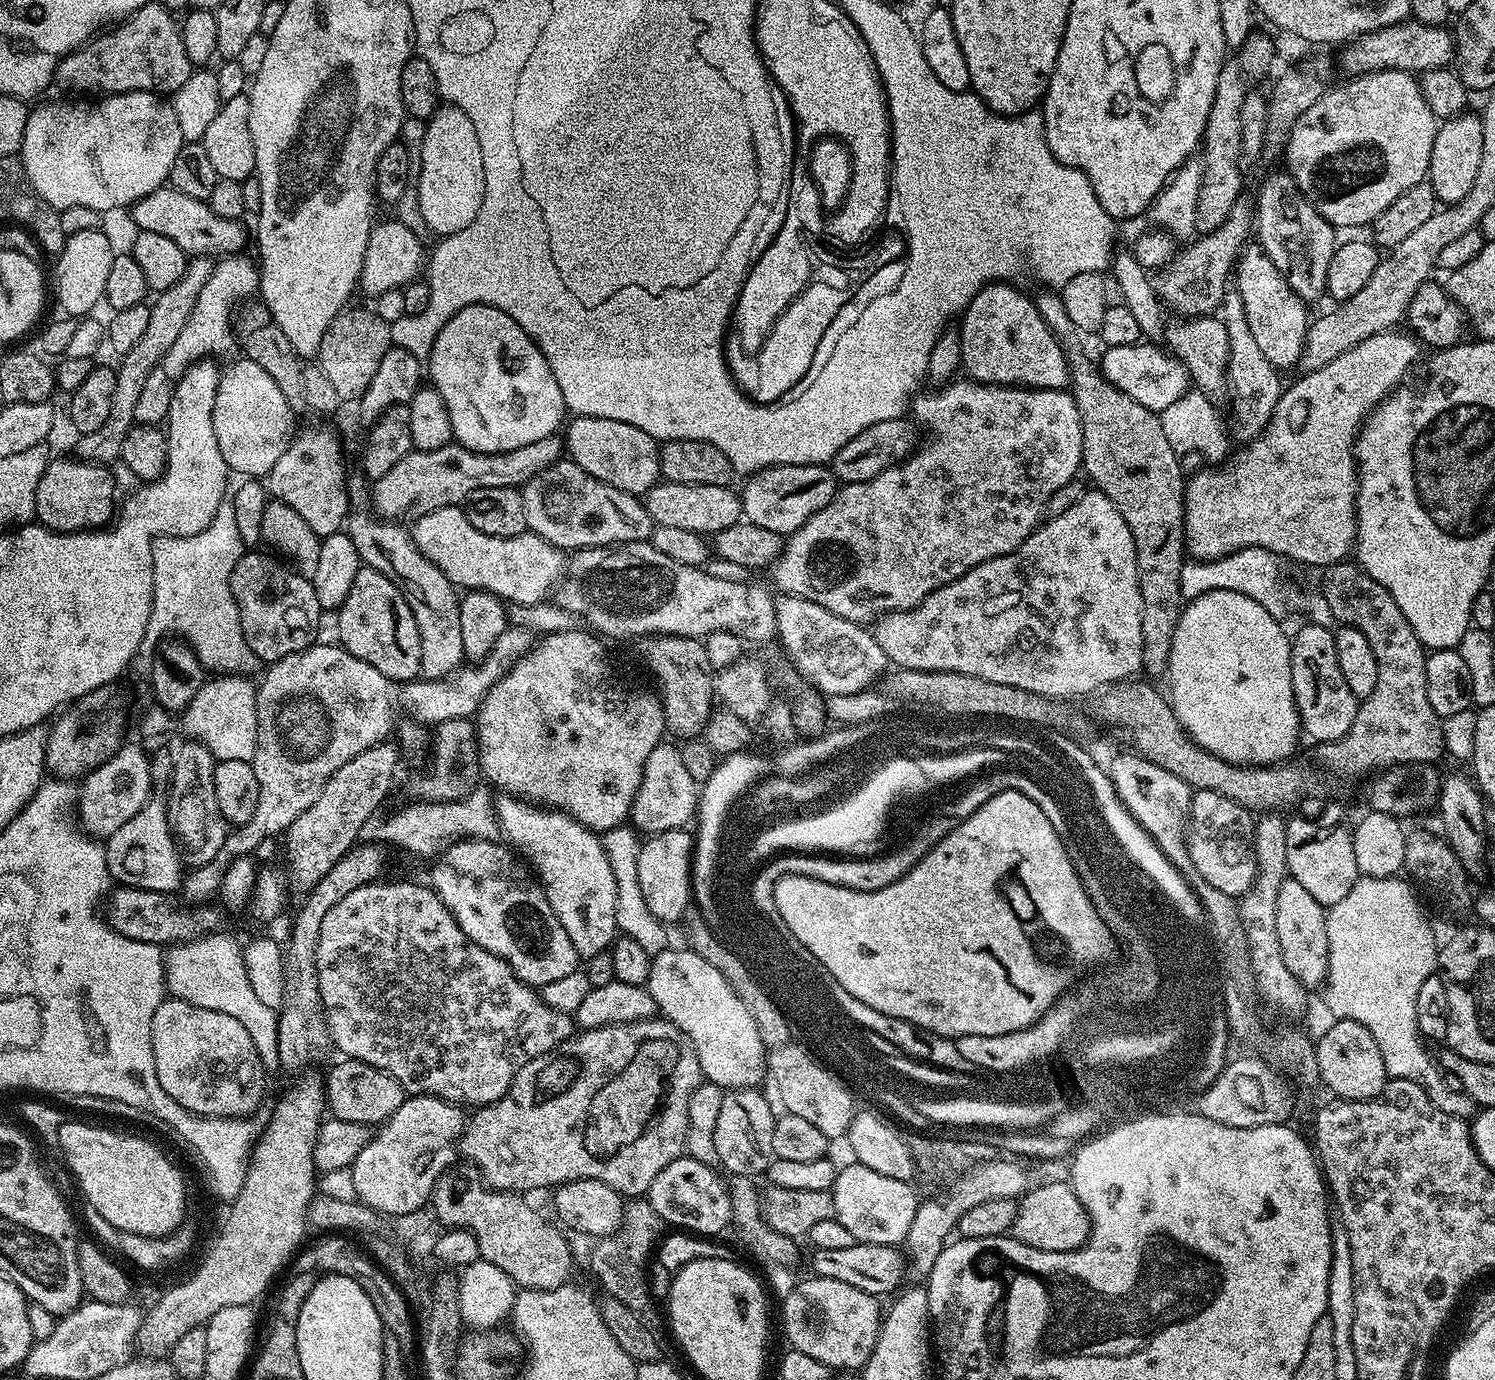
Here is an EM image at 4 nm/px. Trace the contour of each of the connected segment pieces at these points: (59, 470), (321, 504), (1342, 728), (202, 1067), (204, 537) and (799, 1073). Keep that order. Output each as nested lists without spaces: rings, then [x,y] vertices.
[[[79,458],[71,459],[49,459],[38,482],[35,519],[51,532],[99,530],[113,519],[117,511],[116,480],[103,464],[89,464]]]
[[[332,432],[299,433],[266,477],[267,491],[290,506],[321,538],[345,527],[350,515],[349,483],[350,476],[344,473],[344,452]]]
[[[1304,624],[1291,637],[1292,653],[1290,654],[1290,670],[1292,671],[1292,693],[1296,699],[1296,712],[1300,715],[1300,727],[1305,737],[1315,742],[1335,742],[1342,739],[1354,726],[1358,701],[1350,686],[1346,686],[1346,678],[1342,678],[1342,669],[1338,667],[1338,650],[1334,650],[1335,631],[1320,624]]]
[[[166,998],[154,1010],[152,1019],[152,1045],[154,1046],[154,1066],[162,1090],[174,1098],[188,1112],[197,1116],[242,1116],[251,1117],[252,1111],[264,1096],[264,1072],[266,1065],[258,1054],[250,1034],[242,1027],[242,1022],[222,1014],[218,1010],[206,1010],[185,1000]]]
[[[225,498],[218,506],[218,510],[214,514],[214,518],[210,522],[210,526],[206,526],[206,530],[202,530],[193,536],[157,536],[152,542],[152,569],[154,570],[154,602],[150,610],[150,622],[146,626],[146,634],[144,635],[144,648],[150,650],[156,643],[159,645],[165,638],[173,632],[173,637],[179,638],[183,643],[187,644],[196,656],[200,659],[200,664],[212,674],[252,674],[258,667],[256,655],[250,650],[250,646],[246,642],[246,638],[242,634],[242,618],[240,611],[236,605],[234,594],[230,590],[230,574],[234,570],[234,566],[239,562],[240,557],[244,555],[246,546],[242,542],[242,534],[238,534],[238,521],[234,519],[234,506],[231,499]]]
[[[782,1044],[770,1056],[770,1076],[771,1079],[772,1076],[776,1079],[776,1088],[780,1091],[781,1102],[784,1103],[783,1111],[806,1118],[829,1138],[847,1137],[854,1115],[852,1096],[848,1093],[849,1085],[839,1075],[823,1071],[816,1056],[797,1044]]]

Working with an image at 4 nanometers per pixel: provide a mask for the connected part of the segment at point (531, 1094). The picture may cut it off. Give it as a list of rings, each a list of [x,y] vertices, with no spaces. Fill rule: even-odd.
[[[543,1052],[518,1070],[502,1099],[473,1111],[459,1151],[484,1175],[483,1183],[492,1190],[524,1194],[527,1188],[559,1186],[560,1176],[580,1180],[580,1172],[584,1172],[584,1148],[580,1148],[584,1104],[588,1104],[588,1080],[580,1080],[560,1100],[552,1100],[552,1060]]]

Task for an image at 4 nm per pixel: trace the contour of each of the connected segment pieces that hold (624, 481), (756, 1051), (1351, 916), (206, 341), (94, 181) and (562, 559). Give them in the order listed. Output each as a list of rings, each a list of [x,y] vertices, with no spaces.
[[[593,416],[569,419],[567,428],[568,433],[562,436],[567,459],[582,466],[586,474],[639,497],[643,497],[661,479],[660,444],[653,436],[646,434],[646,430],[638,430],[638,426],[630,426],[614,418]]]
[[[669,946],[652,957],[652,969],[648,975],[646,987],[648,993],[654,998],[659,1015],[672,1021],[688,1036],[697,1052],[703,1079],[709,1085],[720,1090],[759,1089],[764,1076],[766,1080],[766,1045],[758,1034],[755,1018],[750,1014],[742,997],[732,989],[729,980],[710,962],[706,962],[706,958],[691,950],[675,952],[674,948]]]
[[[1361,875],[1350,886],[1350,894],[1327,909],[1328,1008],[1333,1017],[1358,1022],[1374,1034],[1391,1079],[1422,1086],[1438,1110],[1468,1118],[1474,1112],[1473,1100],[1444,1081],[1445,1073],[1424,1049],[1426,1044],[1416,1025],[1418,986],[1438,972],[1438,940],[1436,944],[1411,886],[1400,879]]]
[[[232,254],[219,259],[214,265],[210,278],[199,291],[195,306],[178,334],[178,339],[167,351],[166,358],[160,365],[168,376],[178,378],[192,363],[206,357],[224,354],[235,347],[235,335],[232,321],[234,318],[234,301],[253,294],[259,289],[259,269],[246,259],[245,255]]]
[[[117,92],[99,98],[68,99],[72,100],[44,104],[29,111],[26,134],[18,153],[33,190],[51,208],[90,206],[90,210],[108,214],[115,208],[127,209],[135,200],[167,181],[170,166],[174,166],[178,150],[185,144],[182,130],[178,130],[178,118],[174,118],[174,110],[167,99],[155,92]]]
[[[463,507],[439,508],[415,517],[414,523],[410,531],[418,550],[461,589],[492,592],[509,605],[542,603],[566,575],[566,556],[561,549],[529,531],[514,538],[482,534],[482,530],[470,526]]]

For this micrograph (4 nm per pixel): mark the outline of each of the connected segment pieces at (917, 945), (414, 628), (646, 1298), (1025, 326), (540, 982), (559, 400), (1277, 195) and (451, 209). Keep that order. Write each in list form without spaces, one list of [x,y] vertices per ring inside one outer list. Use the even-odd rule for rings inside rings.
[[[1000,790],[989,795],[988,801],[979,810],[972,812],[963,826],[958,826],[948,834],[943,844],[934,846],[930,854],[923,856],[916,865],[903,873],[899,880],[888,884],[882,890],[859,892],[842,886],[830,886],[830,882],[818,882],[805,876],[783,876],[776,881],[772,892],[778,912],[787,926],[797,931],[797,936],[800,936],[806,950],[810,950],[819,962],[824,963],[832,977],[842,982],[842,986],[846,986],[846,990],[850,990],[854,998],[866,1002],[866,1006],[874,1006],[874,1010],[882,1010],[882,1014],[902,1018],[916,1028],[923,1028],[925,1032],[933,1032],[934,1035],[945,1038],[1000,1036],[1031,1028],[1055,1006],[1061,995],[1076,984],[1078,976],[1072,973],[1072,960],[1076,964],[1086,963],[1088,952],[1098,951],[1103,946],[1104,939],[1110,936],[1107,925],[1082,886],[1072,860],[1068,857],[1054,826],[1050,824],[1050,819],[1046,818],[1046,814],[1042,814],[1039,806],[1022,790]]]
[[[361,566],[358,578],[354,578],[354,586],[350,586],[350,594],[346,594],[346,602],[338,610],[340,616],[339,643],[354,658],[362,658],[362,662],[370,662],[378,674],[386,674],[386,678],[397,682],[415,680],[420,676],[422,662],[422,646],[418,626],[414,622],[414,614],[410,614],[410,606],[406,606],[406,598],[386,578],[386,574],[378,574],[378,570]]]
[[[632,1198],[625,1203],[624,1220],[619,1230],[613,1236],[603,1237],[592,1252],[592,1272],[597,1282],[605,1288],[603,1291],[622,1302],[622,1306],[629,1308],[649,1326],[656,1326],[662,1320],[661,1313],[660,1316],[656,1313],[656,1304],[648,1289],[648,1259],[653,1259],[654,1249],[665,1228],[664,1219],[648,1199]]]
[[[1008,282],[985,284],[964,309],[958,331],[960,362],[967,379],[980,384],[1067,389],[1068,359],[1038,314],[1033,297],[1023,296],[1016,288]]]
[[[461,838],[449,843],[443,851],[439,853],[440,861],[432,868],[430,886],[454,914],[460,929],[474,943],[482,946],[482,950],[490,950],[490,954],[505,960],[524,984],[543,986],[558,982],[558,978],[566,978],[566,974],[577,971],[581,959],[574,950],[574,942],[570,942],[566,930],[562,930],[562,922],[558,922],[537,877],[521,863],[511,847],[494,840]]]
[[[471,304],[455,312],[434,338],[432,352],[426,361],[426,372],[428,376],[432,375],[431,387],[435,388],[442,402],[446,402],[455,443],[464,448],[475,452],[518,450],[518,446],[527,446],[530,442],[538,442],[538,438],[553,435],[556,427],[565,423],[562,390],[558,390],[554,370],[550,370],[542,350],[538,350],[526,330],[522,330],[510,314],[494,306]]]
[[[1280,170],[1265,182],[1260,201],[1254,204],[1254,224],[1258,236],[1260,232],[1259,247],[1288,279],[1292,291],[1305,302],[1316,300],[1320,295],[1323,297],[1326,270],[1338,243],[1338,232],[1322,214],[1318,214],[1315,203],[1297,188],[1287,171]]]
[[[445,103],[423,125],[424,141],[420,144],[420,177],[416,180],[416,204],[424,224],[437,237],[466,230],[478,214],[484,197],[482,146],[474,134],[474,122],[458,106]]]

